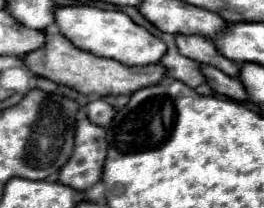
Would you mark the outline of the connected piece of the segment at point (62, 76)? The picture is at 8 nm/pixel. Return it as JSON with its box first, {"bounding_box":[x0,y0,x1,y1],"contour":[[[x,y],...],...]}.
{"bounding_box":[24,25,166,97],"contour":[[[52,25],[52,29],[44,29],[44,33],[48,33],[48,45],[44,45],[44,49],[36,49],[36,53],[28,53],[28,57],[24,57],[26,65],[36,75],[46,77],[58,85],[76,89],[82,95],[90,95],[90,93],[94,93],[98,97],[132,95],[138,89],[158,85],[162,79],[166,79],[166,67],[160,63],[146,65],[146,67],[126,67],[114,59],[98,57],[98,55],[78,49],[54,25]]]}

